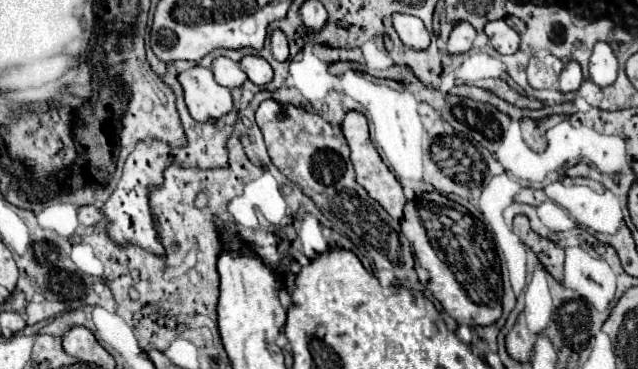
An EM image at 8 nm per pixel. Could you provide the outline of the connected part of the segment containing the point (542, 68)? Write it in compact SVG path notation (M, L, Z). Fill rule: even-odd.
M537 55L529 61L527 81L533 89L551 89L557 85L563 63L553 55Z

